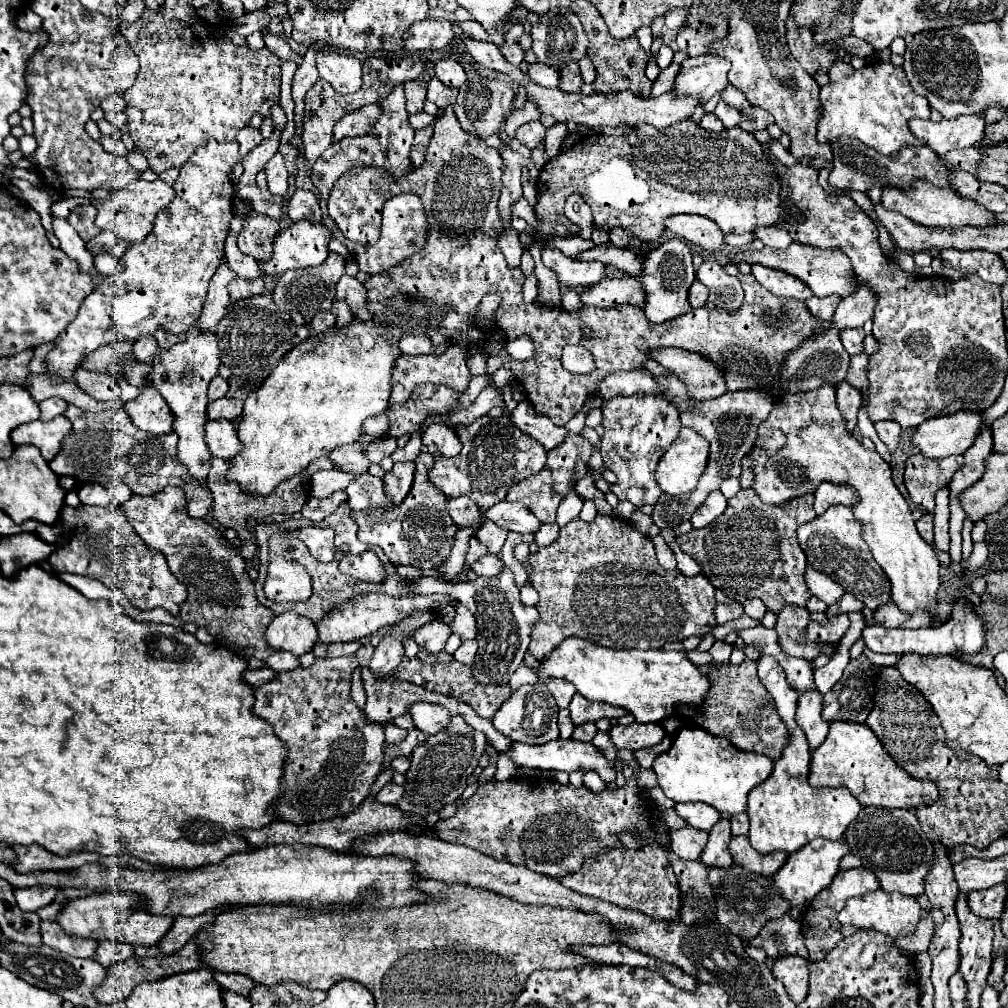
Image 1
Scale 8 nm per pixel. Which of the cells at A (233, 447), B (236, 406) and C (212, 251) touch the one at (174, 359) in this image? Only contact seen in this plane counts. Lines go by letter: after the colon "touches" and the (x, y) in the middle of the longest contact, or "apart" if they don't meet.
A: touches (205, 441)
B: touches (206, 411)
C: touches (190, 328)

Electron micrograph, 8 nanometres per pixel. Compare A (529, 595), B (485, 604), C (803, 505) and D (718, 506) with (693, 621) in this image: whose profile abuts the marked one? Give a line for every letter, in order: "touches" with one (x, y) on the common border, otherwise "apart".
A: touches (535, 590)
B: touches (538, 618)
C: touches (709, 579)
D: apart

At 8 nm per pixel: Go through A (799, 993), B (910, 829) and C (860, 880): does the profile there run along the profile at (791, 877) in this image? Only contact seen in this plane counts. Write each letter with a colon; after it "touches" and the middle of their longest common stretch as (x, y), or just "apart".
A: apart
B: touches (847, 844)
C: touches (823, 889)

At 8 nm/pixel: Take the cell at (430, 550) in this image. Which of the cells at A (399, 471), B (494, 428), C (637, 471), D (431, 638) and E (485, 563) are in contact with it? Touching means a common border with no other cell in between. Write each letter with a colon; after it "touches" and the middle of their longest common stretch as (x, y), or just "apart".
A: touches (410, 488)
B: touches (434, 484)
C: apart
D: apart
E: apart

